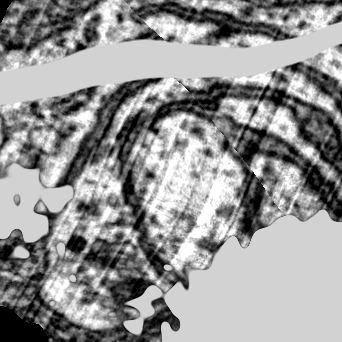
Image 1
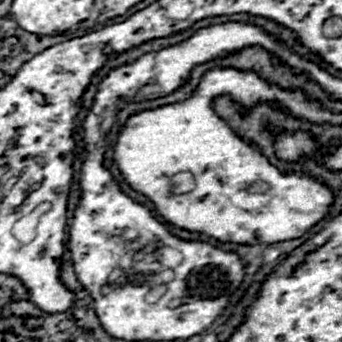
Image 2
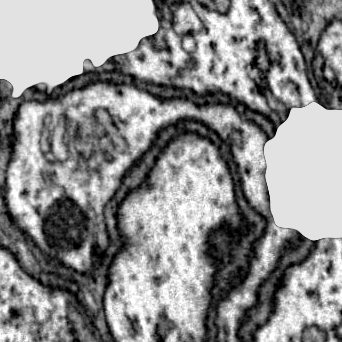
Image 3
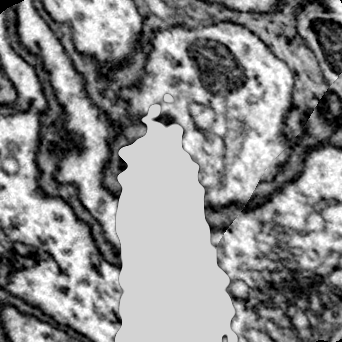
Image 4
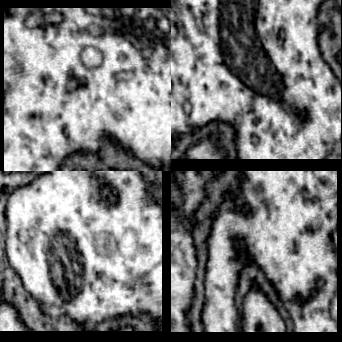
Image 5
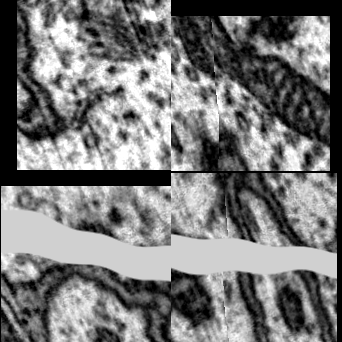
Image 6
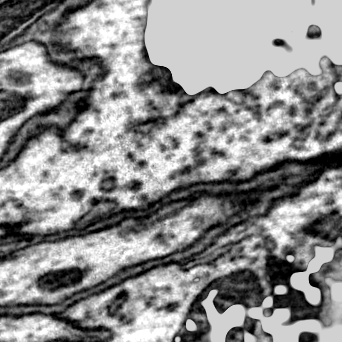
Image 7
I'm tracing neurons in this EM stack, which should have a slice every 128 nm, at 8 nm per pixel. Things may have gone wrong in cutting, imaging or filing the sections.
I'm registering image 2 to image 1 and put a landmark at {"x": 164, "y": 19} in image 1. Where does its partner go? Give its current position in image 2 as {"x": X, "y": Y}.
{"x": 114, "y": 64}

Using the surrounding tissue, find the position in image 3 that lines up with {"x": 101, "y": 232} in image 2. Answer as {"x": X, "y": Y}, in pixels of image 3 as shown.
{"x": 112, "y": 100}

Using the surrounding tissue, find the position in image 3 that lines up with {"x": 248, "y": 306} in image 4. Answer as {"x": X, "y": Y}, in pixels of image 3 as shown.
{"x": 182, "y": 9}

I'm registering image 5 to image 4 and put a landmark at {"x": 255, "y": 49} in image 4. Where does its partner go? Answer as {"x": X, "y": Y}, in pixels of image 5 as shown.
{"x": 16, "y": 230}

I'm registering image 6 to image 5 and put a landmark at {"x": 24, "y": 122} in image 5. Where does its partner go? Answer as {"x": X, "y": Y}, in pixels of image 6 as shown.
{"x": 32, "y": 138}

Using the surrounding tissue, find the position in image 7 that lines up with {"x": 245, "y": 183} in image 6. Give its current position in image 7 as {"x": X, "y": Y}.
{"x": 131, "y": 245}

